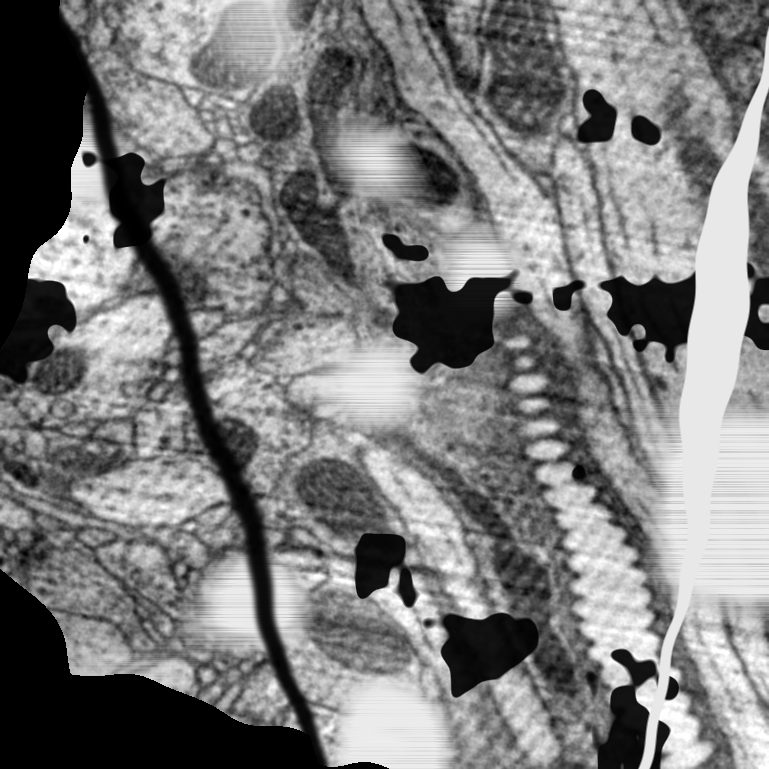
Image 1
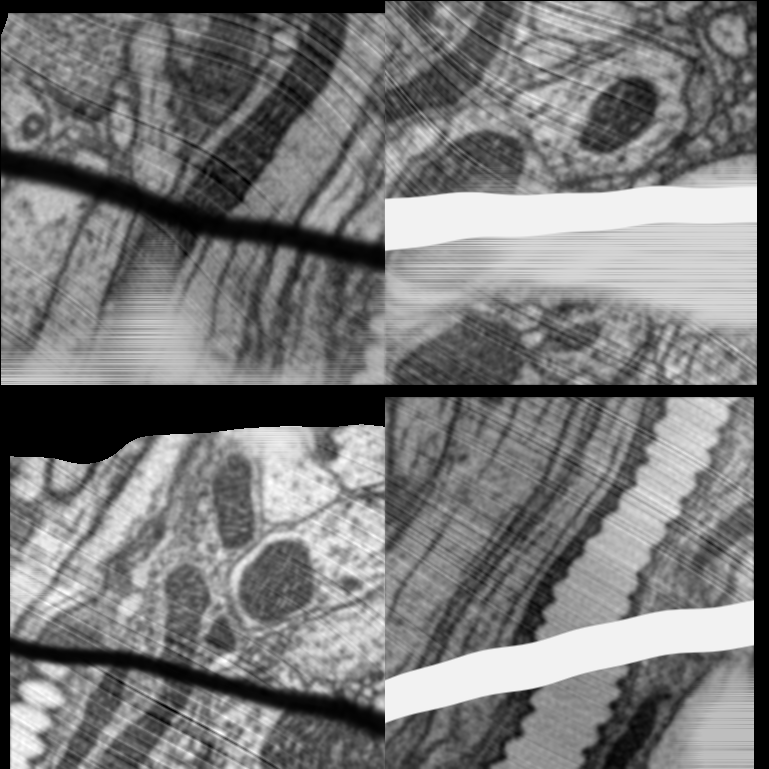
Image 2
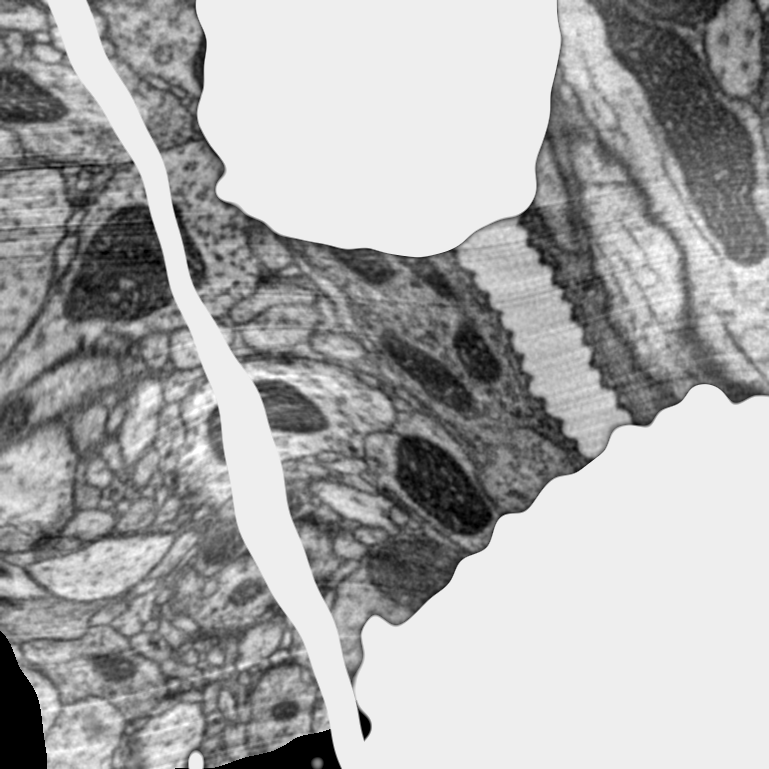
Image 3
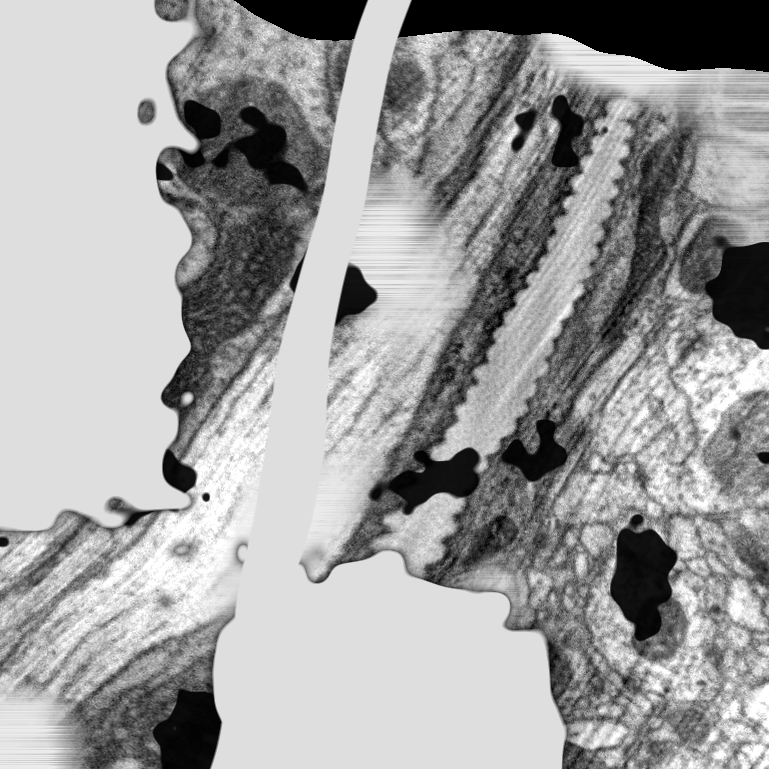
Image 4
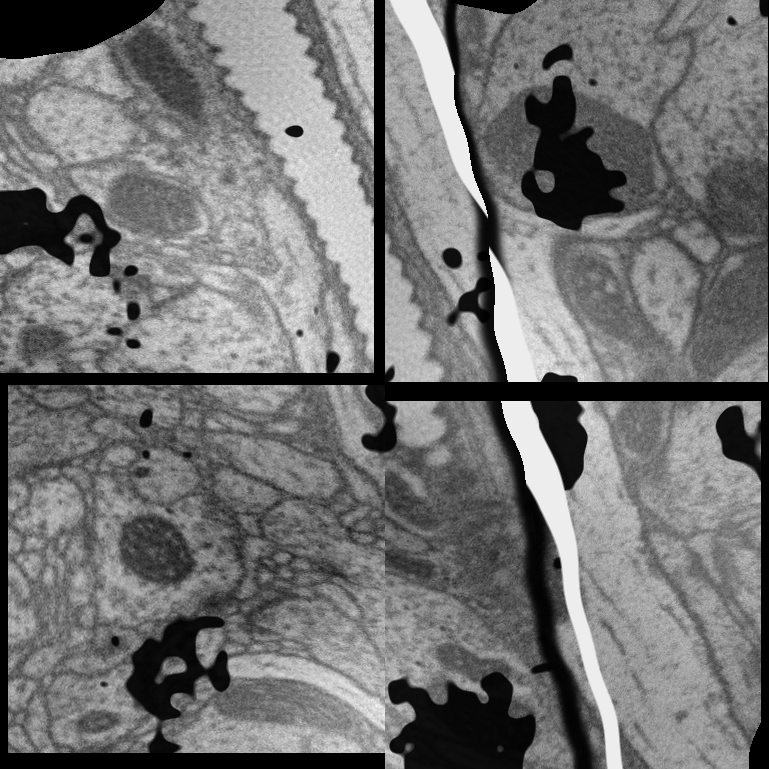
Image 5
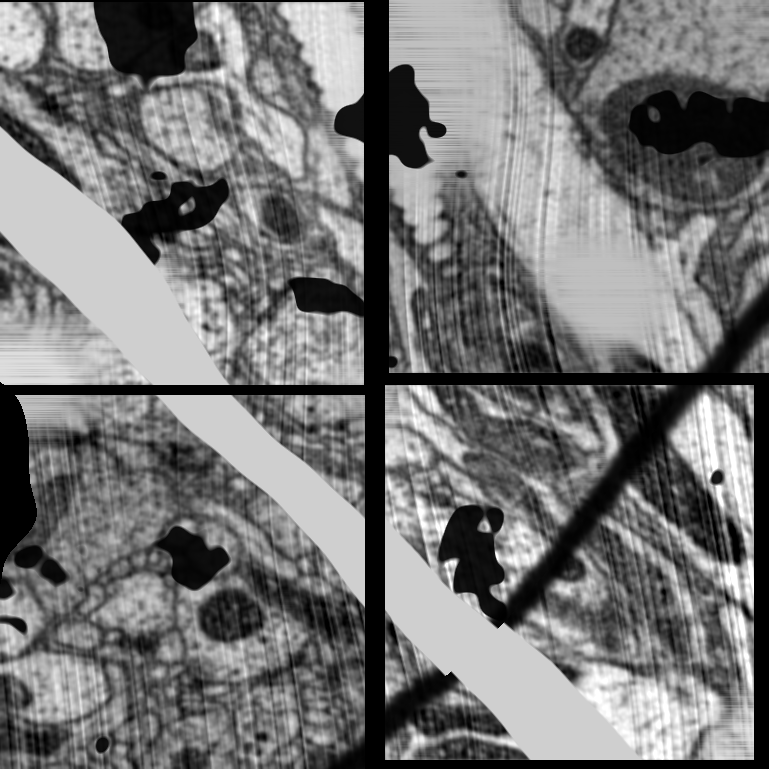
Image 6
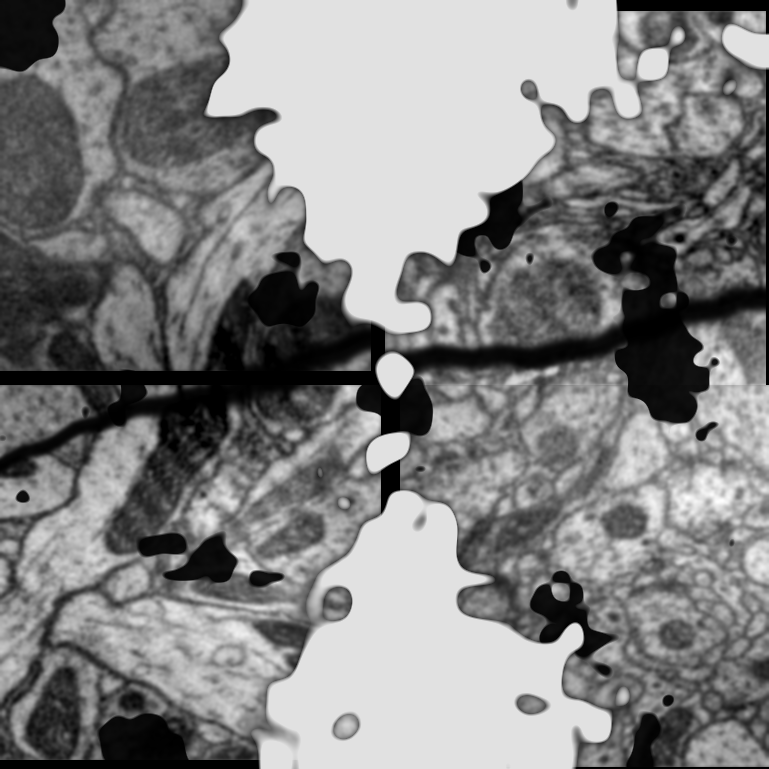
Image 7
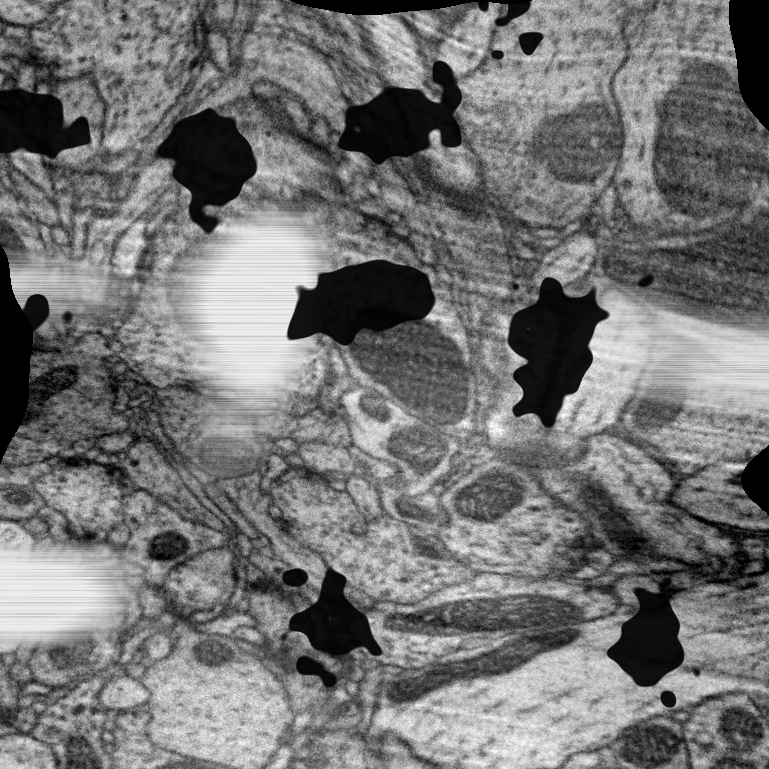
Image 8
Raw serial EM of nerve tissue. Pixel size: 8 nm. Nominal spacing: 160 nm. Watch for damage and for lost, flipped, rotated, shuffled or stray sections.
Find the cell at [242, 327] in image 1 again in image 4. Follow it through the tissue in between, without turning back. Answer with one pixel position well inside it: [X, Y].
[584, 496]

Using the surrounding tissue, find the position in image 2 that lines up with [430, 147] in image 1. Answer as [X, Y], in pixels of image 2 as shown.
[75, 640]

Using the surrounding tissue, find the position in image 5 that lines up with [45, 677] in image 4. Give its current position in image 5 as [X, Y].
[656, 682]

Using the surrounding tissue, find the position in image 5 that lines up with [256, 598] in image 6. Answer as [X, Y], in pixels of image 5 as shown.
[179, 543]

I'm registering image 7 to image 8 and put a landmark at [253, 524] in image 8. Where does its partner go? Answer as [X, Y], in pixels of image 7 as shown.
[519, 534]

